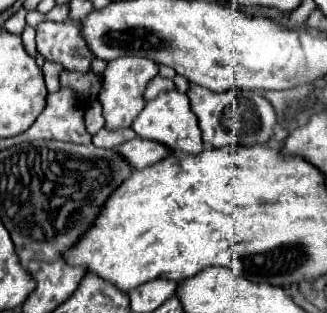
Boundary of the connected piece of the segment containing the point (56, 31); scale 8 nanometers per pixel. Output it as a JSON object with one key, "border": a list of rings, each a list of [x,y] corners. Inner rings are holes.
{"border":[[[42,21],[36,27],[36,47],[46,59],[58,61],[70,71],[90,73],[96,59],[84,41],[80,21]]]}

